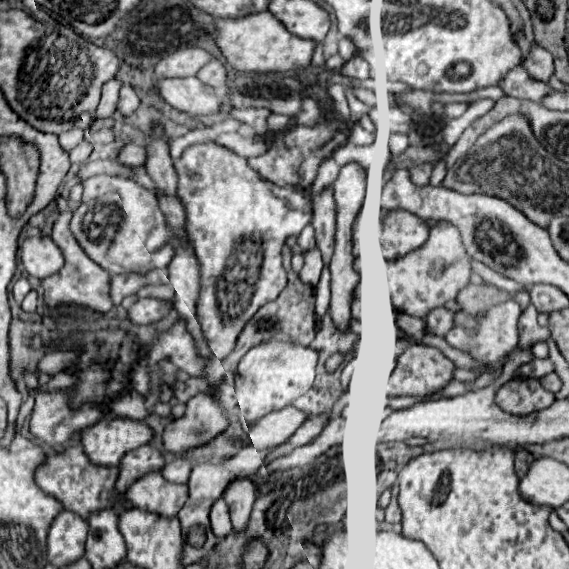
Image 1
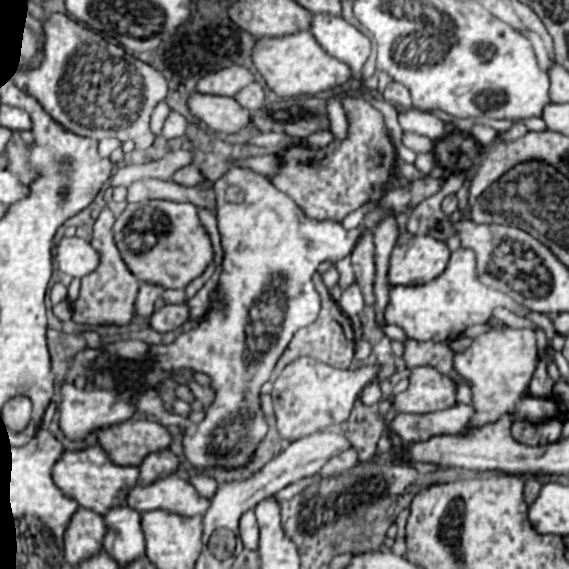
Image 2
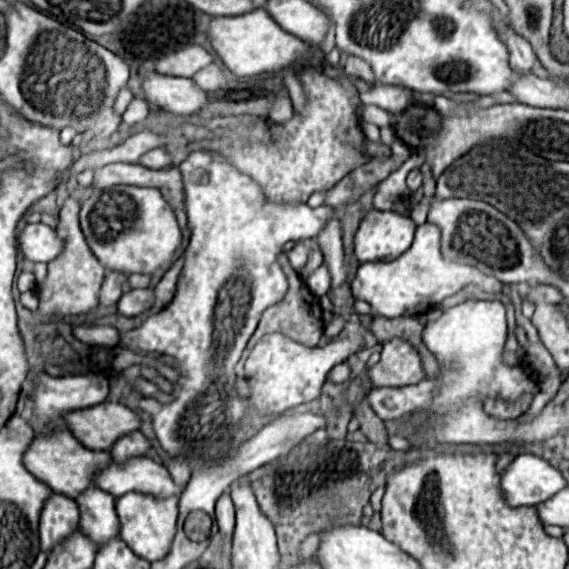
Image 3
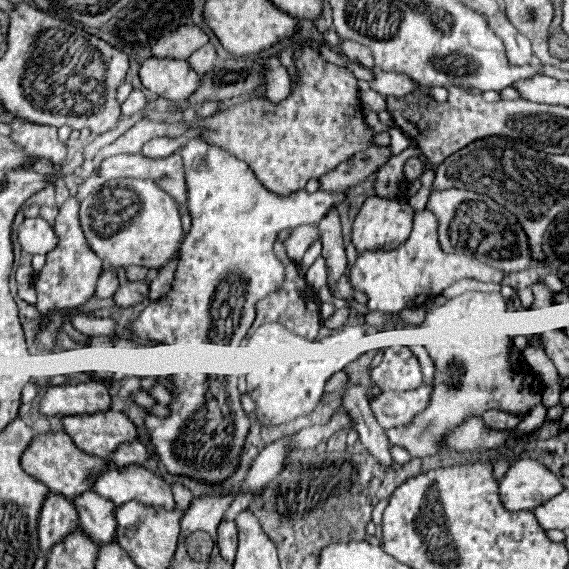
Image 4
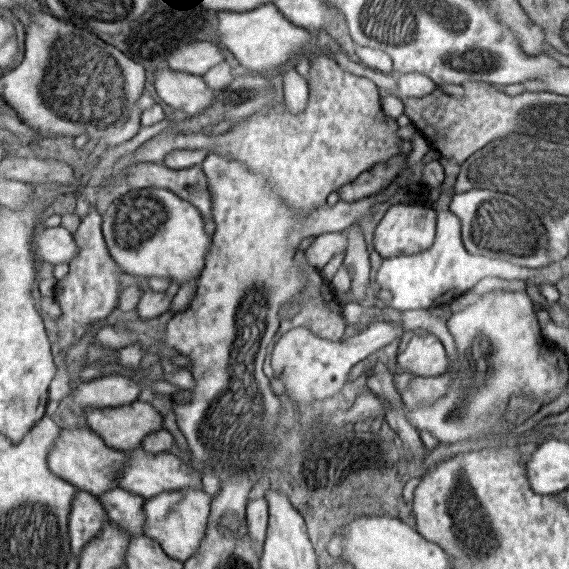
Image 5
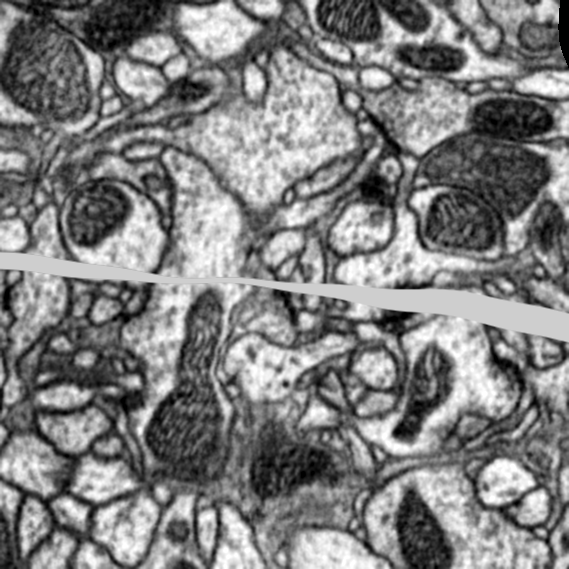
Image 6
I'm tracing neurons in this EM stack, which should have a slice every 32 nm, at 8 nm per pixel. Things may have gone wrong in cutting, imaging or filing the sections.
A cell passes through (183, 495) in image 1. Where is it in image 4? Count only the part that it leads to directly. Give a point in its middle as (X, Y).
(134, 483)

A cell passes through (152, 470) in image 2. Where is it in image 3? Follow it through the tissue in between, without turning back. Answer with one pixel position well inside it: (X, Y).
(134, 444)

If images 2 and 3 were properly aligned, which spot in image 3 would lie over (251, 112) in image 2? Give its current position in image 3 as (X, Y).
(213, 93)

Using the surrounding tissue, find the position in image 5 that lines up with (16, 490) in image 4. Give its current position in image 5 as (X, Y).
(47, 492)

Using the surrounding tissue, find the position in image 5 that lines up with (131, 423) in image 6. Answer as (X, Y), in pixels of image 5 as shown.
(179, 420)

